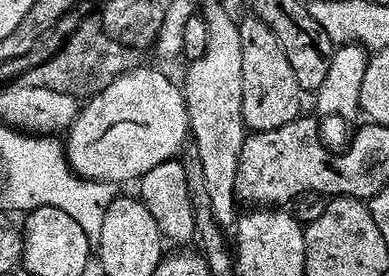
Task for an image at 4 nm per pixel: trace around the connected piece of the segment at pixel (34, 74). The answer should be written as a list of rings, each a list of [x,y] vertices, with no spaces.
[[[85,18],[82,26],[66,41],[58,57],[50,57],[42,65],[30,69],[22,77],[23,86],[30,89],[54,89],[54,93],[66,93],[78,101],[87,101],[93,95],[101,95],[124,75],[135,71],[142,63],[141,52],[112,40],[103,29],[99,18]]]

